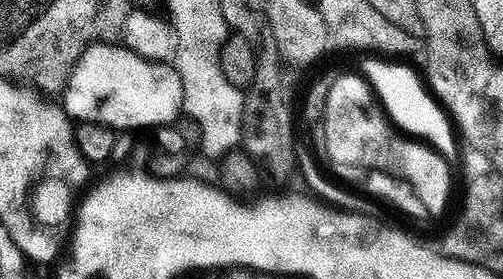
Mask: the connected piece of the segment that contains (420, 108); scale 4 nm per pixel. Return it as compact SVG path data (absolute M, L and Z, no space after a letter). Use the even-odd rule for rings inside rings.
M368 56L364 60L360 69L361 75L372 86L392 123L407 135L423 139L450 164L455 163L458 150L453 123L439 101L427 90L419 73L416 74L412 69L400 64L402 62L394 60L386 62L384 60L387 59L376 56Z

